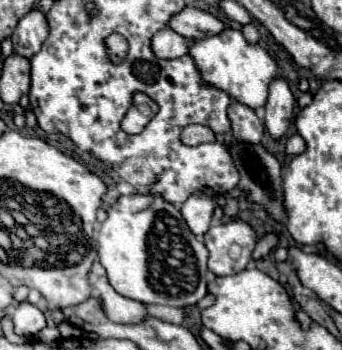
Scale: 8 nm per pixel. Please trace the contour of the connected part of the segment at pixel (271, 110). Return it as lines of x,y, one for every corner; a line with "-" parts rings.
277,78
269,86
269,100
265,106
265,128
273,140
279,140
287,134
293,118
295,100
283,78

